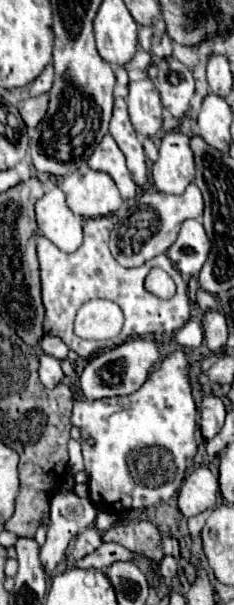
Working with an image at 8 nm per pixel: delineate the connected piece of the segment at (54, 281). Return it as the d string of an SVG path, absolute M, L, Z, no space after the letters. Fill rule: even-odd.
M90 218L90 220L84 220L84 242L82 242L82 246L74 254L60 252L46 236L38 238L42 302L44 302L44 310L46 310L44 332L60 336L82 358L92 356L96 350L114 348L114 346L118 346L118 344L122 344L122 342L126 342L128 338L134 338L134 336L164 334L164 332L172 334L174 330L182 328L188 322L188 318L190 318L188 284L182 280L182 276L176 270L176 266L172 264L172 260L166 254L160 254L160 256L148 260L148 264L144 264L140 268L122 268L112 258L112 254L108 250L108 234L110 234L112 226L114 226L112 218ZM154 266L158 266L164 272L168 272L172 276L172 280L176 282L176 286L178 286L176 294L172 298L168 298L168 300L154 296L144 286L144 280L146 280L146 276L150 274L150 270ZM94 298L112 300L124 312L124 318L126 318L124 320L124 328L122 328L122 332L114 340L92 342L92 340L78 338L72 332L76 310L82 304L86 304L88 300L94 300Z

